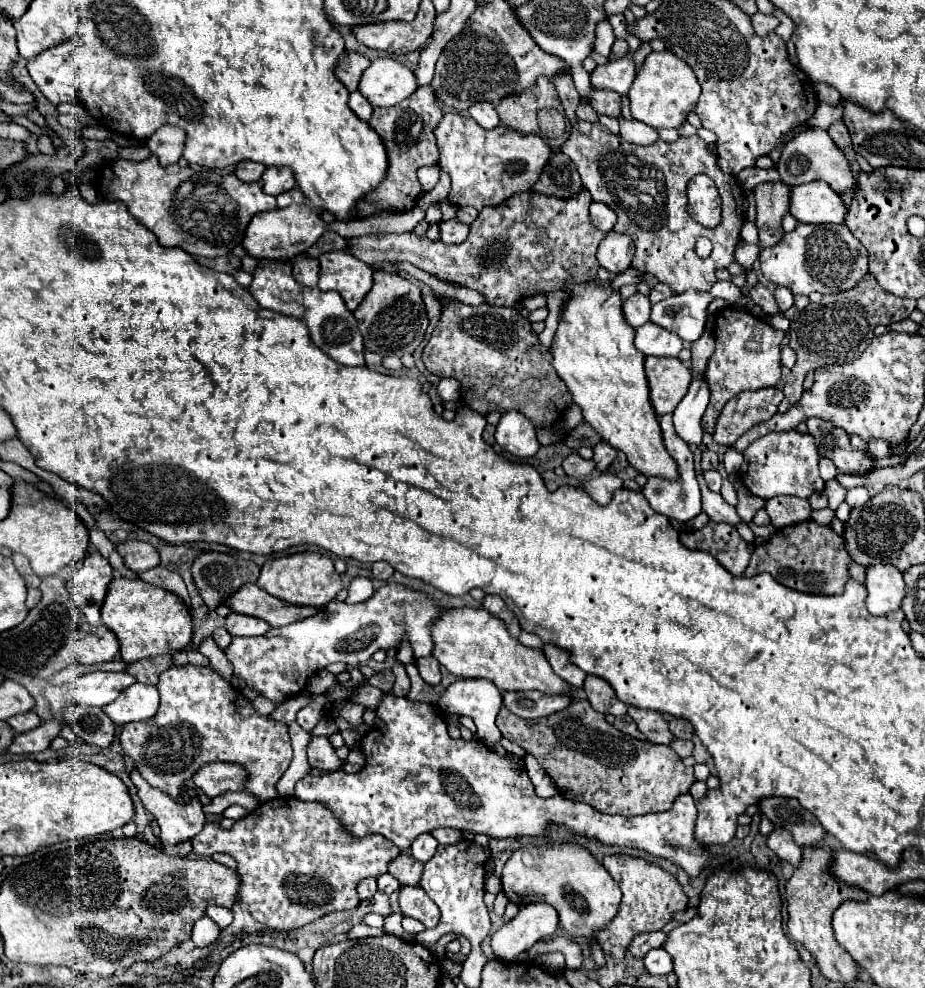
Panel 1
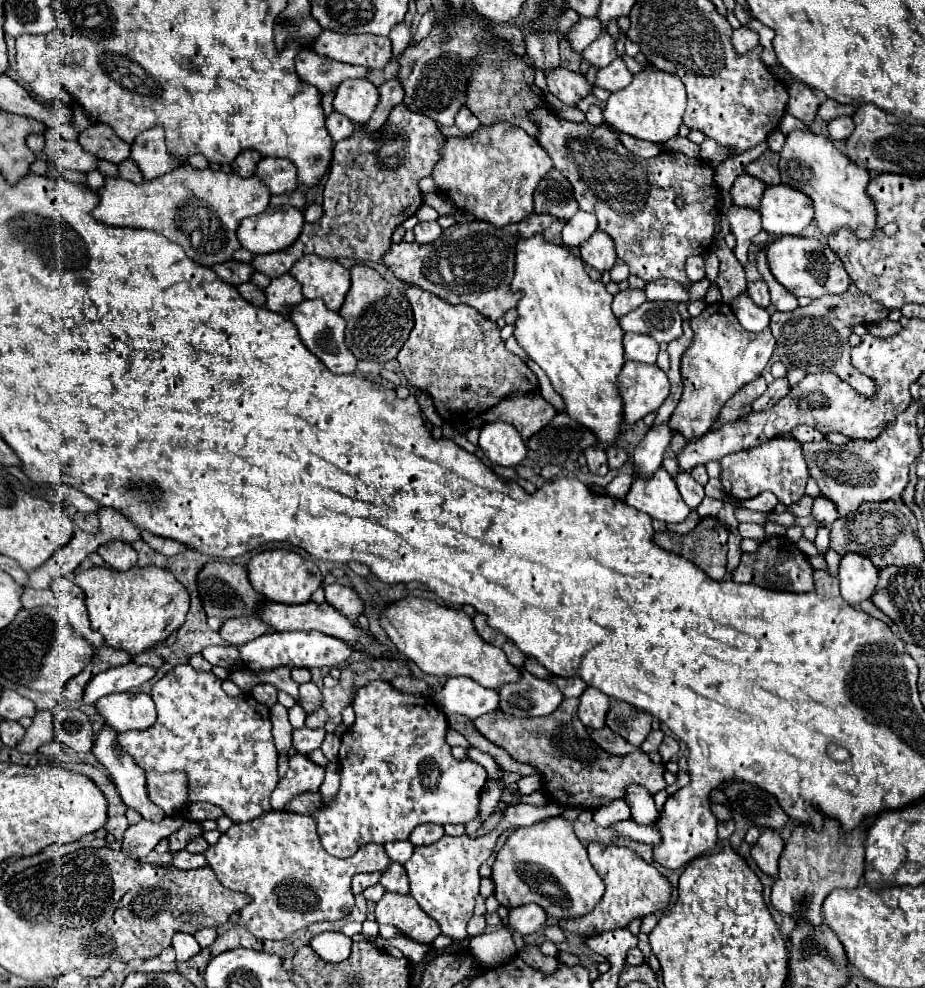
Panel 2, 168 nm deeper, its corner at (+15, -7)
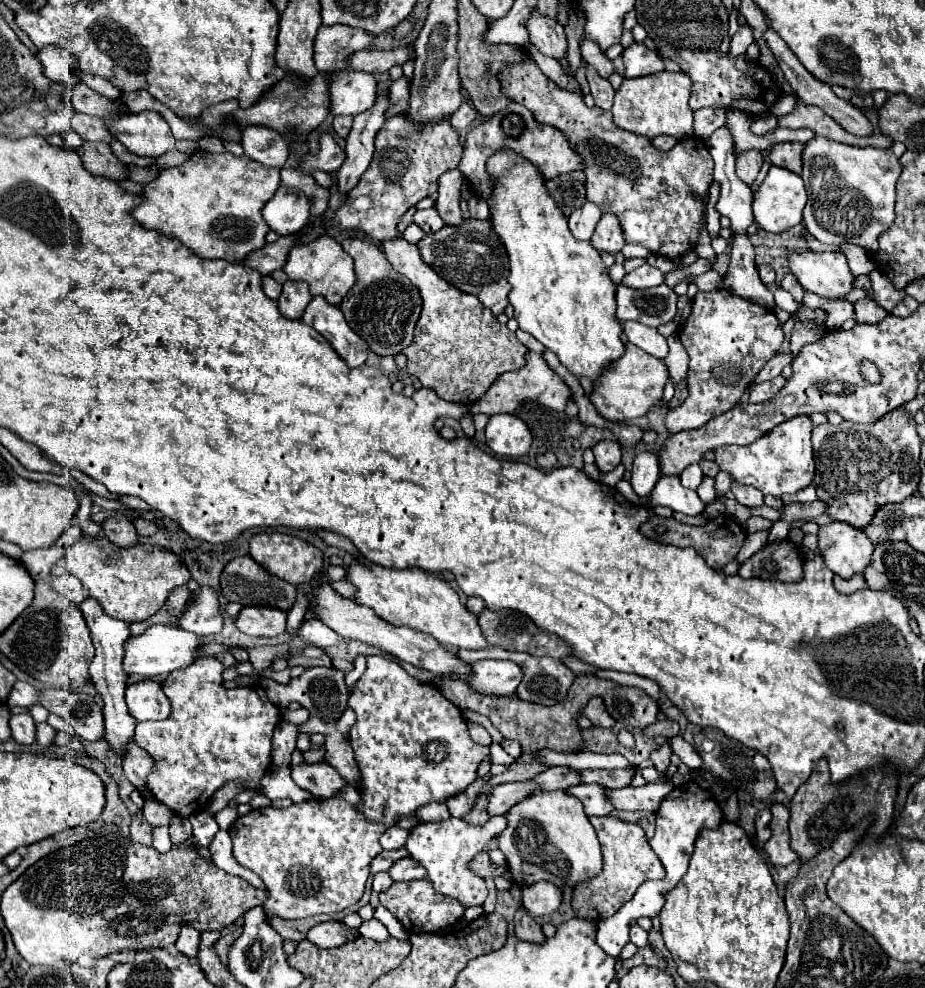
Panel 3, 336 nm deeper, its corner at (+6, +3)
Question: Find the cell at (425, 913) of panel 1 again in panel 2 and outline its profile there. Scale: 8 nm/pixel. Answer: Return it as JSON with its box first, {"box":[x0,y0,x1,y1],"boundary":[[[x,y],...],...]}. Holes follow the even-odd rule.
{"box":[374,892,440,944],"boundary":[[[386,892],[376,904],[374,914],[378,924],[396,926],[404,936],[422,944],[432,944],[440,934],[438,922],[432,920],[424,910],[420,910],[418,902],[410,894],[402,896]]]}

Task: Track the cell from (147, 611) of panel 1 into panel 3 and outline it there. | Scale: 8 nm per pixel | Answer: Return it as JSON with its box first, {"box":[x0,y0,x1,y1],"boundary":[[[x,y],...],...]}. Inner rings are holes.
{"box":[65,536,191,624],"boundary":[[[83,536],[83,540],[69,546],[65,562],[67,570],[83,582],[83,586],[89,590],[89,596],[101,604],[107,616],[125,620],[129,624],[143,622],[157,614],[165,606],[169,594],[179,586],[187,586],[191,580],[187,566],[173,552],[155,548],[153,544],[121,548],[105,540],[105,536]]]}

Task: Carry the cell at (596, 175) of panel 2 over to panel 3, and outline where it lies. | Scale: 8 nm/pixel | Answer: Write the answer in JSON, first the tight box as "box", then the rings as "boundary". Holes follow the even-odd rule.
{"box":[501,58,713,266],"boundary":[[[529,58],[525,64],[513,64],[509,68],[501,70],[501,84],[505,86],[505,94],[527,106],[535,120],[541,124],[549,124],[559,128],[567,142],[573,144],[573,150],[581,156],[583,160],[583,172],[587,176],[587,200],[595,202],[601,212],[611,212],[621,220],[623,234],[627,244],[639,244],[645,246],[651,254],[669,258],[675,266],[681,264],[683,256],[687,256],[691,250],[695,250],[703,226],[703,198],[709,194],[709,186],[713,182],[713,158],[709,150],[705,148],[705,142],[701,138],[685,138],[677,142],[671,150],[663,152],[657,150],[645,136],[633,136],[633,132],[621,132],[613,124],[611,112],[605,112],[597,106],[587,108],[583,102],[583,96],[565,92],[557,88],[539,68],[537,64]],[[691,192],[697,192],[701,200],[695,200]]]}

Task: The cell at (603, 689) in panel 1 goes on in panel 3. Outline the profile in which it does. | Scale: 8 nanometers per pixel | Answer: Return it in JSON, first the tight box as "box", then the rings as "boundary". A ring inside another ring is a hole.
{"box":[583,696,615,728],"boundary":[[[597,696],[597,698],[591,698],[589,704],[585,706],[583,714],[595,724],[595,726],[603,726],[603,728],[609,728],[615,724],[615,720],[609,716],[607,708],[605,708],[605,702]]]}

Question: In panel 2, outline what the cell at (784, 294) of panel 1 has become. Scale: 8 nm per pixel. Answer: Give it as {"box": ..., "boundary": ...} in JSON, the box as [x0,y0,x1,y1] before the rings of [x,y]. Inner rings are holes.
{"box":[748,280,770,308],"boundary":[[[764,280],[748,282],[748,294],[758,306],[762,306],[762,308],[770,306],[770,294],[768,294],[768,286],[766,286]]]}

